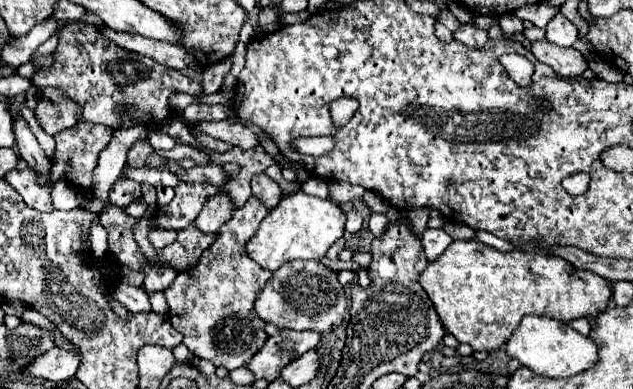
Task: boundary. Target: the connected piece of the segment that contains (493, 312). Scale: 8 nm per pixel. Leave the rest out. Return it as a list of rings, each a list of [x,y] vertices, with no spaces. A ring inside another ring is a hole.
[[[475,239],[453,241],[437,261],[427,265],[427,269],[419,277],[419,283],[433,301],[445,331],[455,335],[459,343],[469,343],[475,351],[499,349],[517,329],[523,315],[549,315],[551,319],[567,323],[577,317],[591,317],[603,313],[611,299],[611,289],[601,275],[575,269],[569,261],[557,255],[531,253],[521,249],[497,251]]]

